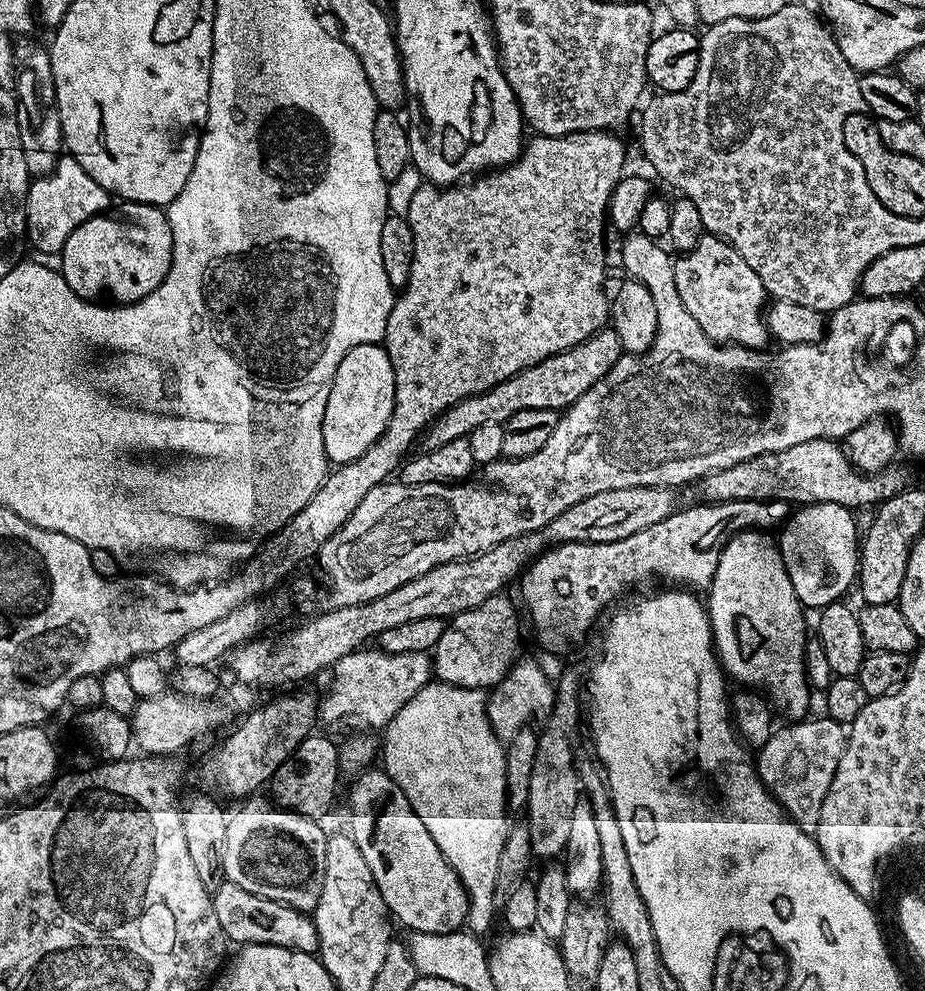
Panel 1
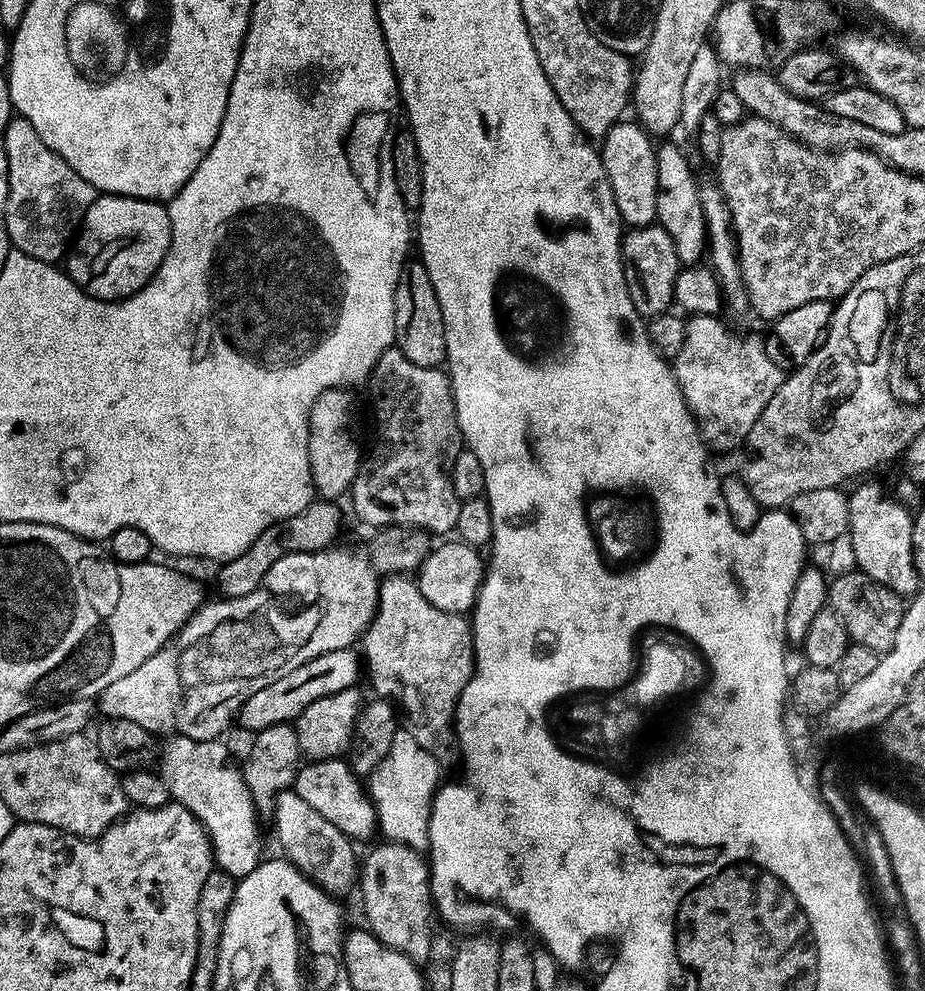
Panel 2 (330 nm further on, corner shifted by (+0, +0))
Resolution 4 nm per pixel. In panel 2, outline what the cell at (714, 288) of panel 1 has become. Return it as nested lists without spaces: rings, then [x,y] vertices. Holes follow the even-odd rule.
[[[668,142],[656,144],[656,161],[658,162],[658,210],[656,211],[656,218],[660,227],[666,230],[666,234],[670,234],[681,265],[696,266],[701,263],[706,252],[706,225],[704,223],[704,211],[700,205],[698,179],[696,180],[695,174],[692,173],[692,164],[688,161],[687,154],[676,144],[664,143]]]

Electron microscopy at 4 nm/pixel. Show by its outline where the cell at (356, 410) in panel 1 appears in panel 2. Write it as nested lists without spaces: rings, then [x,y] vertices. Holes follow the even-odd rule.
[[[342,388],[326,390],[316,399],[310,410],[308,423],[308,457],[312,484],[323,499],[339,501],[340,495],[352,487],[360,469],[362,448],[352,437],[352,396],[351,391]]]

